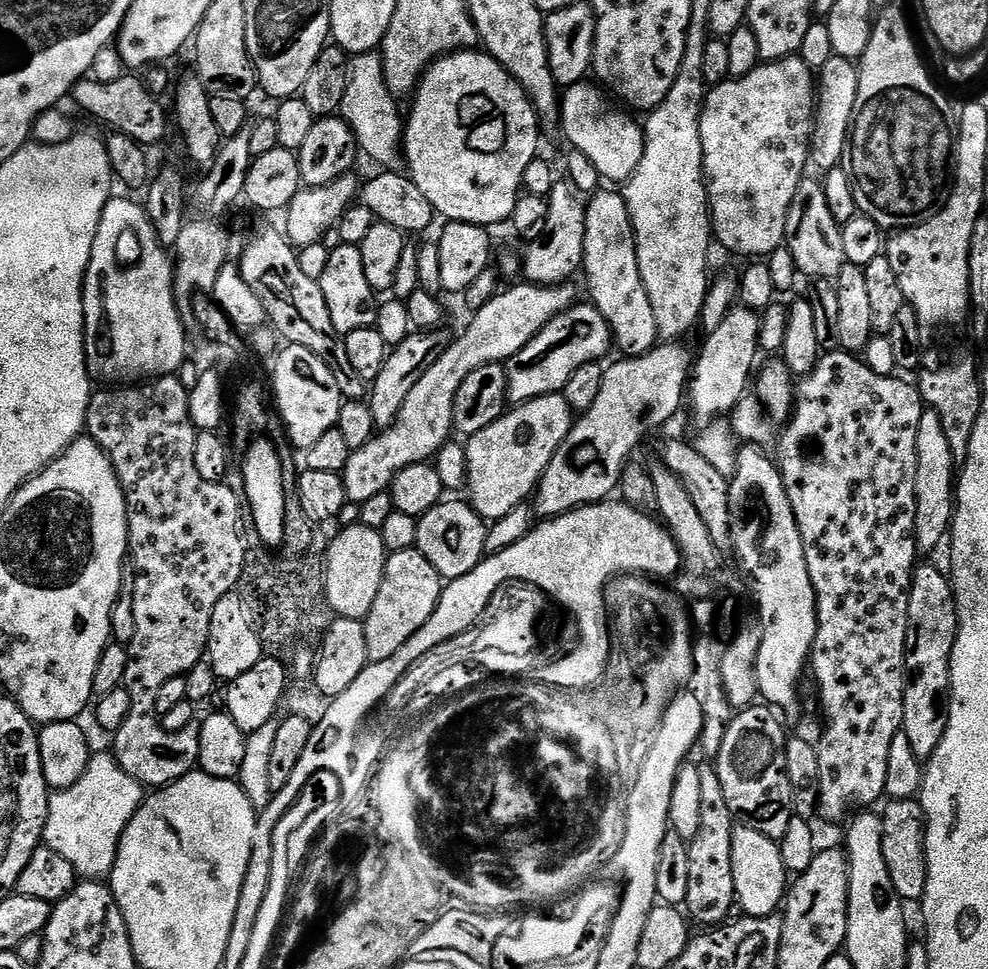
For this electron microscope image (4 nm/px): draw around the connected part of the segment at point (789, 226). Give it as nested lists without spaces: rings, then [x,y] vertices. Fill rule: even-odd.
[[[819,179],[801,180],[798,190],[794,190],[794,202],[790,202],[784,231],[786,247],[793,255],[797,273],[801,277],[808,276],[807,278],[812,280],[832,280],[840,273],[846,262],[840,230],[841,225],[836,223],[834,214],[830,214],[830,206],[826,203],[823,183]]]

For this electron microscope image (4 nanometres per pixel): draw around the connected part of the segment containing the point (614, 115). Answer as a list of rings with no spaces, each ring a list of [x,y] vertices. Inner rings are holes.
[[[588,83],[569,84],[563,89],[560,102],[562,133],[575,151],[586,154],[586,158],[598,166],[601,178],[627,182],[634,170],[638,170],[638,162],[642,162],[644,129],[627,116],[629,113],[623,107],[615,108],[611,104],[613,101],[595,83]]]

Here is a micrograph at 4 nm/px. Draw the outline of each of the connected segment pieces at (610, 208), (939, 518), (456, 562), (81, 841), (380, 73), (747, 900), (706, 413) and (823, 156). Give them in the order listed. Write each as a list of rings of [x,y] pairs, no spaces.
[[[597,190],[591,193],[590,199],[587,201],[584,210],[584,221],[586,222],[586,234],[584,235],[584,262],[582,265],[582,276],[588,279],[588,296],[593,308],[596,308],[602,314],[602,318],[608,323],[608,328],[612,332],[612,343],[615,351],[620,351],[625,357],[629,356],[641,356],[650,351],[651,348],[655,348],[658,343],[658,326],[654,322],[654,306],[650,306],[650,298],[646,294],[646,286],[642,282],[642,274],[640,273],[640,267],[638,266],[638,254],[636,253],[636,239],[632,233],[632,223],[630,222],[630,214],[626,210],[626,202],[623,195],[619,191],[616,192],[604,192],[605,190]]]
[[[926,408],[919,419],[918,437],[915,443],[918,454],[918,474],[915,476],[915,542],[917,555],[932,553],[947,537],[951,529],[952,514],[955,511],[954,475],[956,461],[950,453],[941,419],[932,409]]]
[[[445,499],[416,521],[415,547],[420,549],[430,566],[434,566],[434,570],[438,570],[438,574],[445,581],[457,580],[462,578],[462,574],[470,574],[470,570],[474,570],[474,566],[478,566],[486,555],[486,522],[472,509],[471,503],[461,500]]]
[[[111,751],[100,752],[97,756],[95,753],[74,786],[49,795],[43,843],[54,850],[54,854],[62,854],[62,858],[74,866],[77,877],[88,882],[107,881],[122,834],[145,799],[145,785],[130,778]]]
[[[379,51],[364,52],[361,56],[352,56],[346,98],[342,98],[339,115],[350,126],[356,136],[359,151],[364,152],[380,164],[381,169],[396,170],[402,164],[402,137],[404,134],[405,117],[400,116],[397,97],[390,94],[384,77],[384,67],[380,61]]]
[[[736,826],[732,830],[730,858],[734,873],[736,904],[744,911],[741,913],[748,918],[773,915],[783,905],[790,887],[790,873],[782,862],[779,843],[766,838],[766,834],[758,834],[758,830]]]
[[[734,306],[728,311],[726,318],[722,318],[718,330],[707,333],[703,338],[704,345],[701,346],[700,353],[695,353],[694,356],[690,383],[686,388],[686,400],[689,405],[692,403],[692,412],[700,422],[711,422],[731,413],[737,402],[749,391],[750,381],[758,364],[756,356],[758,357],[760,352],[760,316],[751,308]]]
[[[830,59],[818,70],[818,99],[816,114],[812,125],[812,142],[810,145],[810,164],[821,173],[831,168],[841,167],[848,147],[848,133],[852,131],[854,102],[858,98],[857,65],[850,60]]]

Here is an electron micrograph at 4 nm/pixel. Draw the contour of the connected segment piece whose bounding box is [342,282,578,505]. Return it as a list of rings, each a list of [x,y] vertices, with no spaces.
[[[516,282],[513,288],[497,294],[488,300],[472,316],[468,329],[449,343],[444,353],[418,378],[418,386],[410,390],[406,402],[402,402],[402,410],[398,410],[398,418],[389,428],[373,435],[364,448],[353,451],[346,462],[342,477],[344,480],[347,503],[361,504],[366,498],[374,498],[374,494],[391,489],[392,480],[406,466],[423,464],[431,461],[444,444],[453,435],[452,410],[454,394],[458,386],[462,386],[466,374],[470,370],[478,370],[483,364],[506,362],[522,346],[526,346],[544,329],[558,314],[577,303],[575,283],[562,284],[529,284]]]

